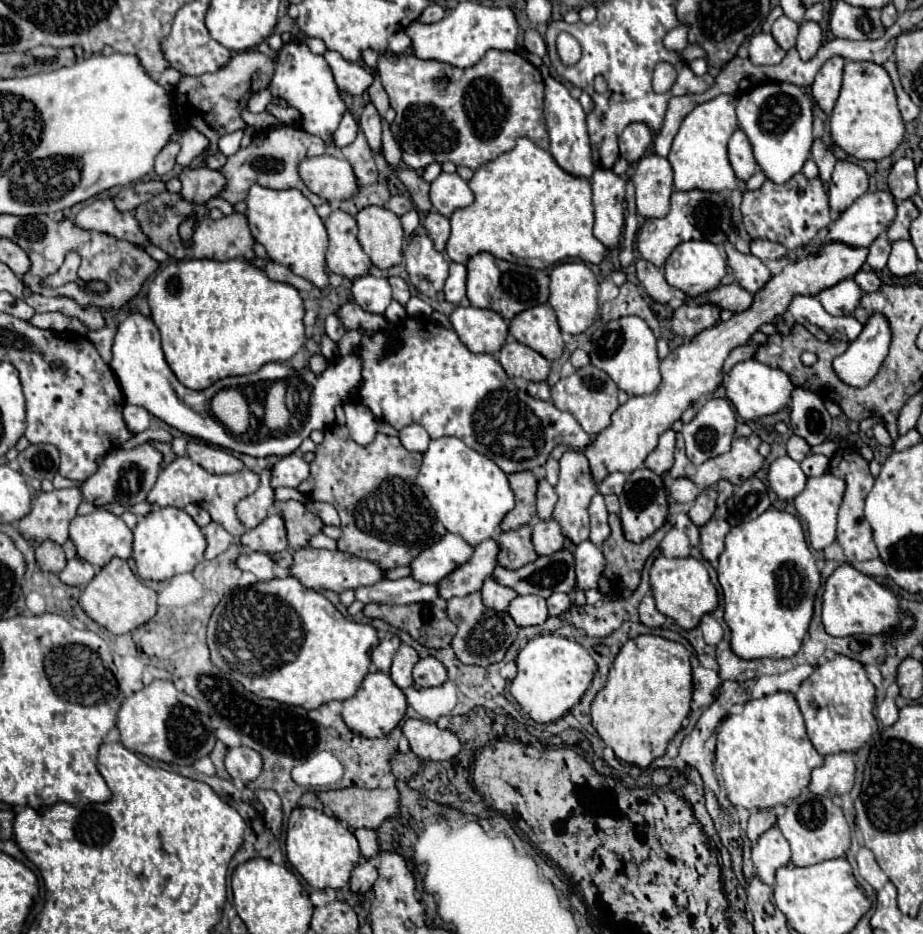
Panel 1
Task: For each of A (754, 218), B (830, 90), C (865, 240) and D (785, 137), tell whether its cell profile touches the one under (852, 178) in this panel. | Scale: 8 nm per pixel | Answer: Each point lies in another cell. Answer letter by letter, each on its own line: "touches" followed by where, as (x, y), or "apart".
A: touches (828, 200)
B: apart
C: touches (854, 201)
D: apart

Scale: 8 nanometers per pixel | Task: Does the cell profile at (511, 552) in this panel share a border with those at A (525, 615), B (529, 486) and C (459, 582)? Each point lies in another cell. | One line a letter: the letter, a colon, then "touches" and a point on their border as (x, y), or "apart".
A: apart
B: touches (515, 528)
C: touches (497, 550)

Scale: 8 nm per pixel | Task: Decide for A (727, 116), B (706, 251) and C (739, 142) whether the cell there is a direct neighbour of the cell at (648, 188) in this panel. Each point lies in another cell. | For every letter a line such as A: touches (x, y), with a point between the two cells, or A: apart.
A: touches (672, 172)
B: apart
C: apart

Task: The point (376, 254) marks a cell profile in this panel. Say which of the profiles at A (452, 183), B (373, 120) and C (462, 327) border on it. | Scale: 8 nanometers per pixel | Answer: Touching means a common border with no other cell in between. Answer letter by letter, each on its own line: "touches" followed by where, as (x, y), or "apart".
A: apart
B: apart
C: apart

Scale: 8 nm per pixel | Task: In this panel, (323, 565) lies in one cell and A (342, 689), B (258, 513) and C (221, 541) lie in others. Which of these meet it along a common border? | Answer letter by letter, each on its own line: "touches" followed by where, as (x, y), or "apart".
A: touches (302, 583)
B: apart
C: apart

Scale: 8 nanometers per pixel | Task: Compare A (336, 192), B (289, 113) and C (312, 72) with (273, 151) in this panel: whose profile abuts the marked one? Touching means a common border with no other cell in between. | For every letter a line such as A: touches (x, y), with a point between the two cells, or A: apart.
A: touches (301, 178)
B: touches (290, 124)
C: touches (313, 134)

